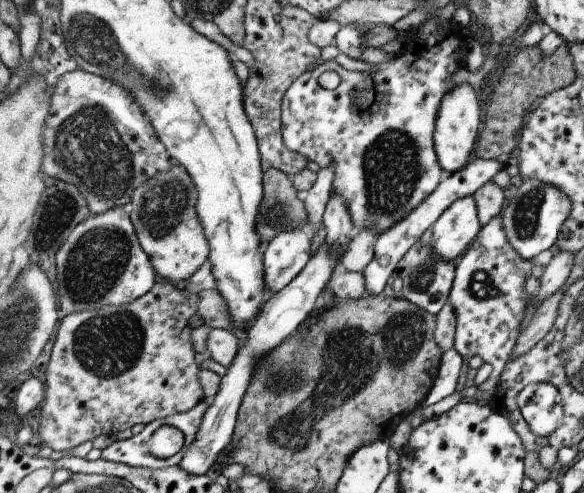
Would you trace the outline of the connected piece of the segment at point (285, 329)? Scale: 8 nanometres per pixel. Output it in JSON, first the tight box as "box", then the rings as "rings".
{"box":[180,242,342,475],"rings":[[[323,242],[313,254],[305,270],[279,293],[273,294],[262,307],[254,324],[247,330],[244,346],[222,377],[219,393],[210,401],[210,408],[203,418],[195,441],[188,447],[180,463],[189,473],[205,475],[215,465],[219,454],[234,440],[238,413],[249,391],[253,374],[260,359],[276,350],[285,340],[297,333],[300,325],[315,309],[317,297],[327,287],[332,273],[341,267],[342,255],[327,242]]]}

